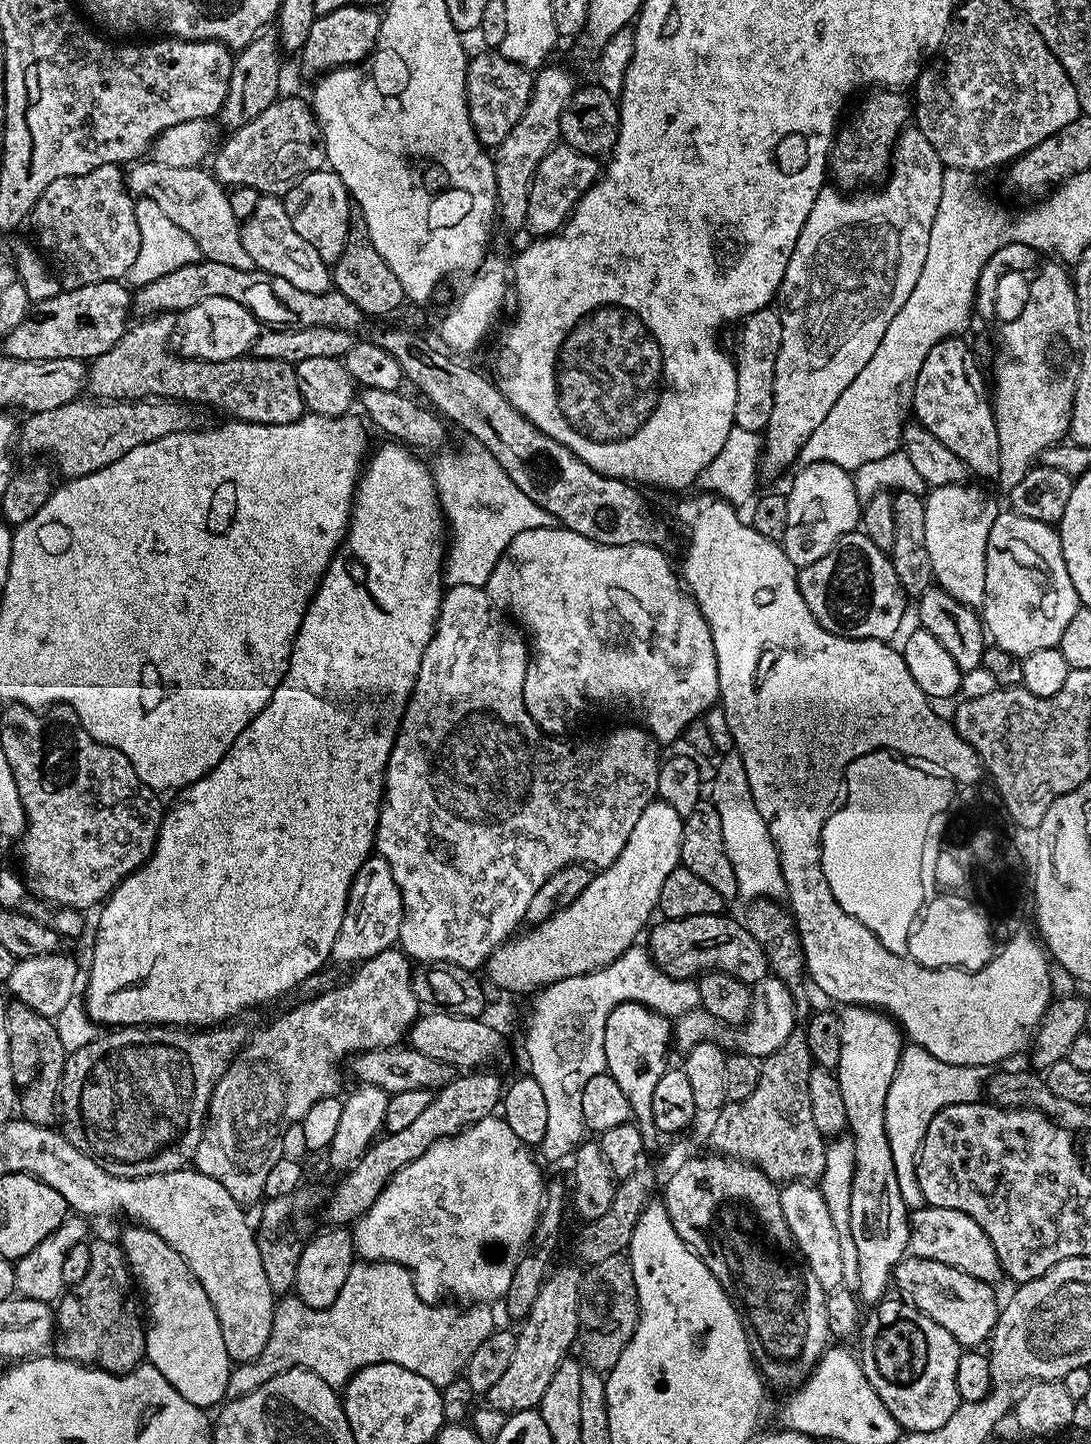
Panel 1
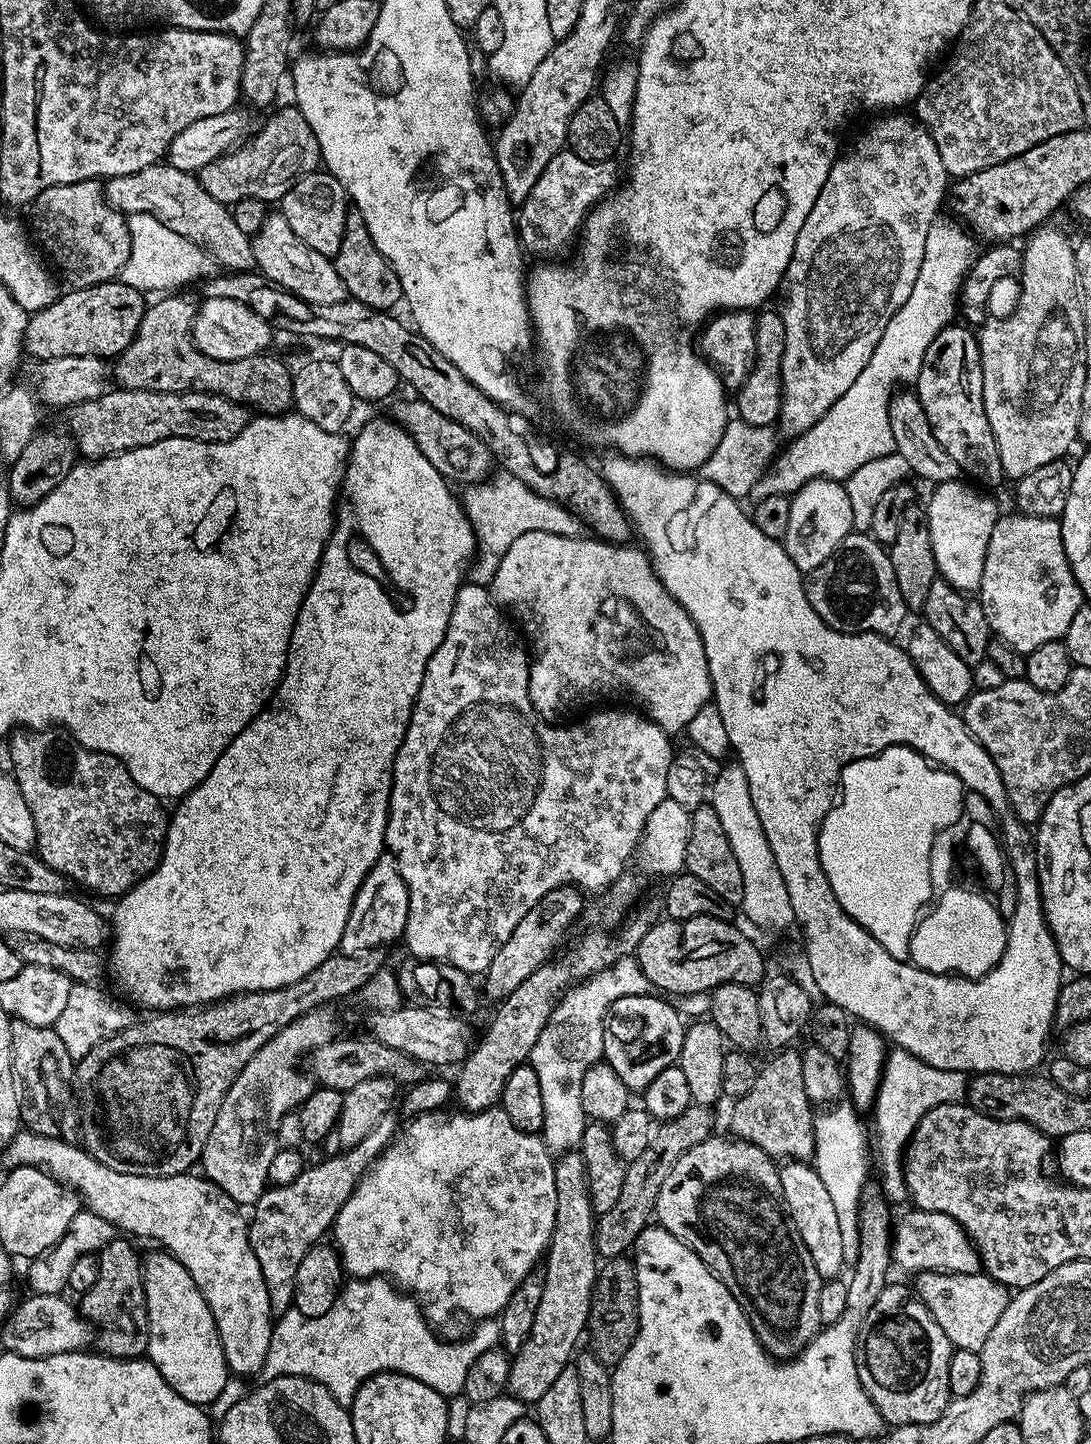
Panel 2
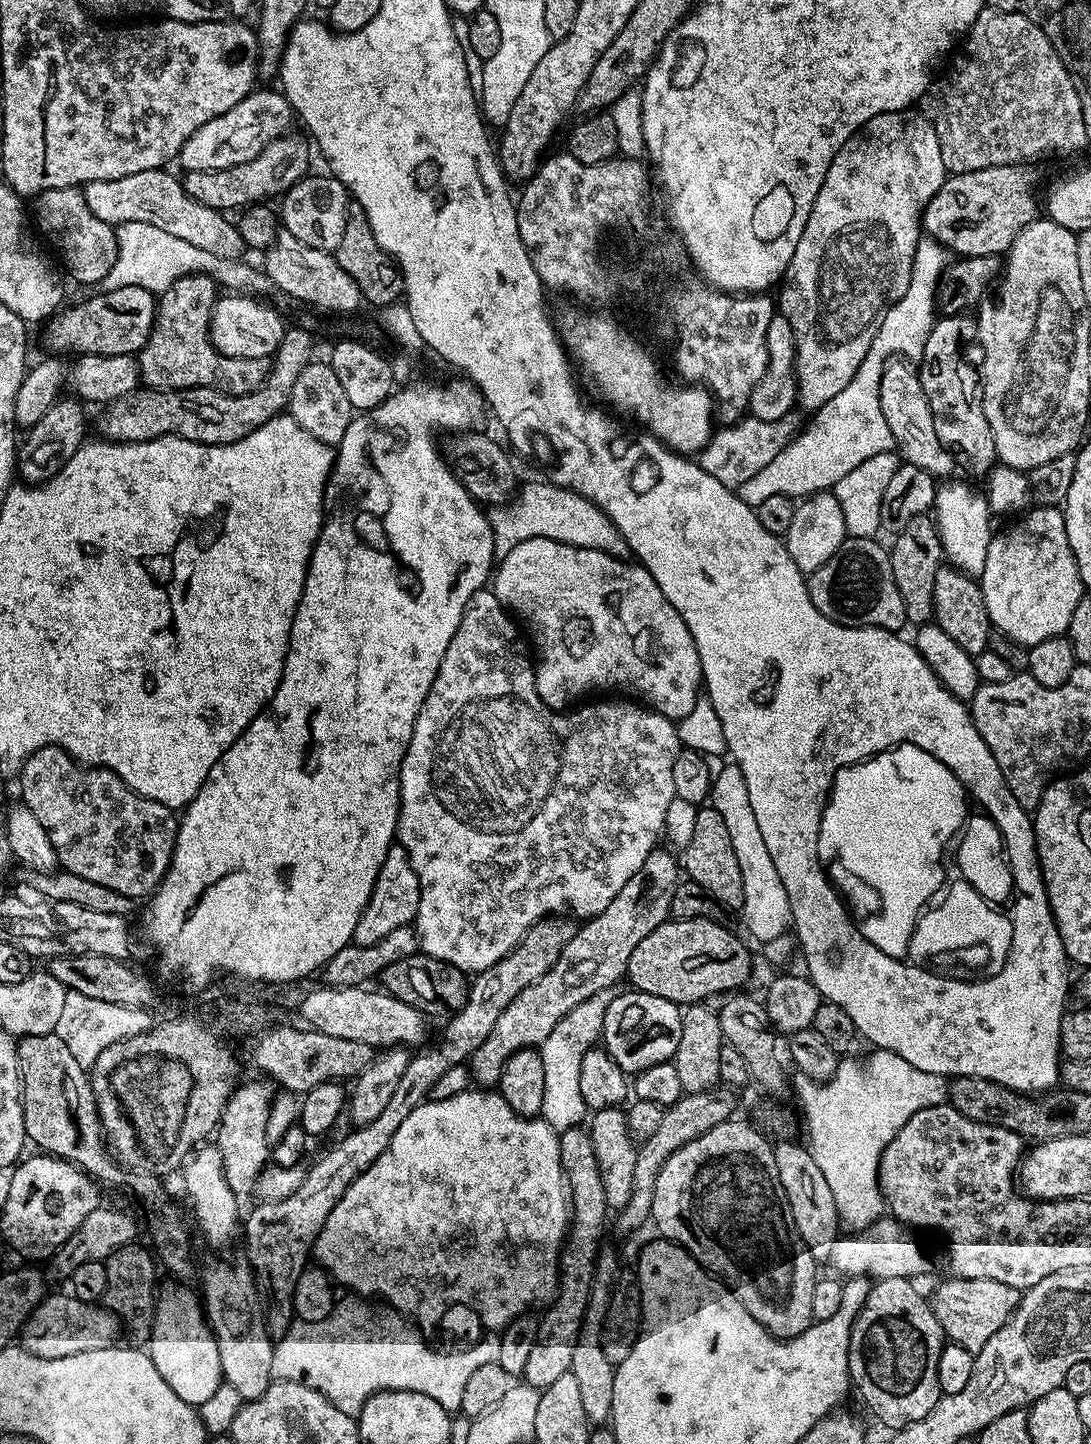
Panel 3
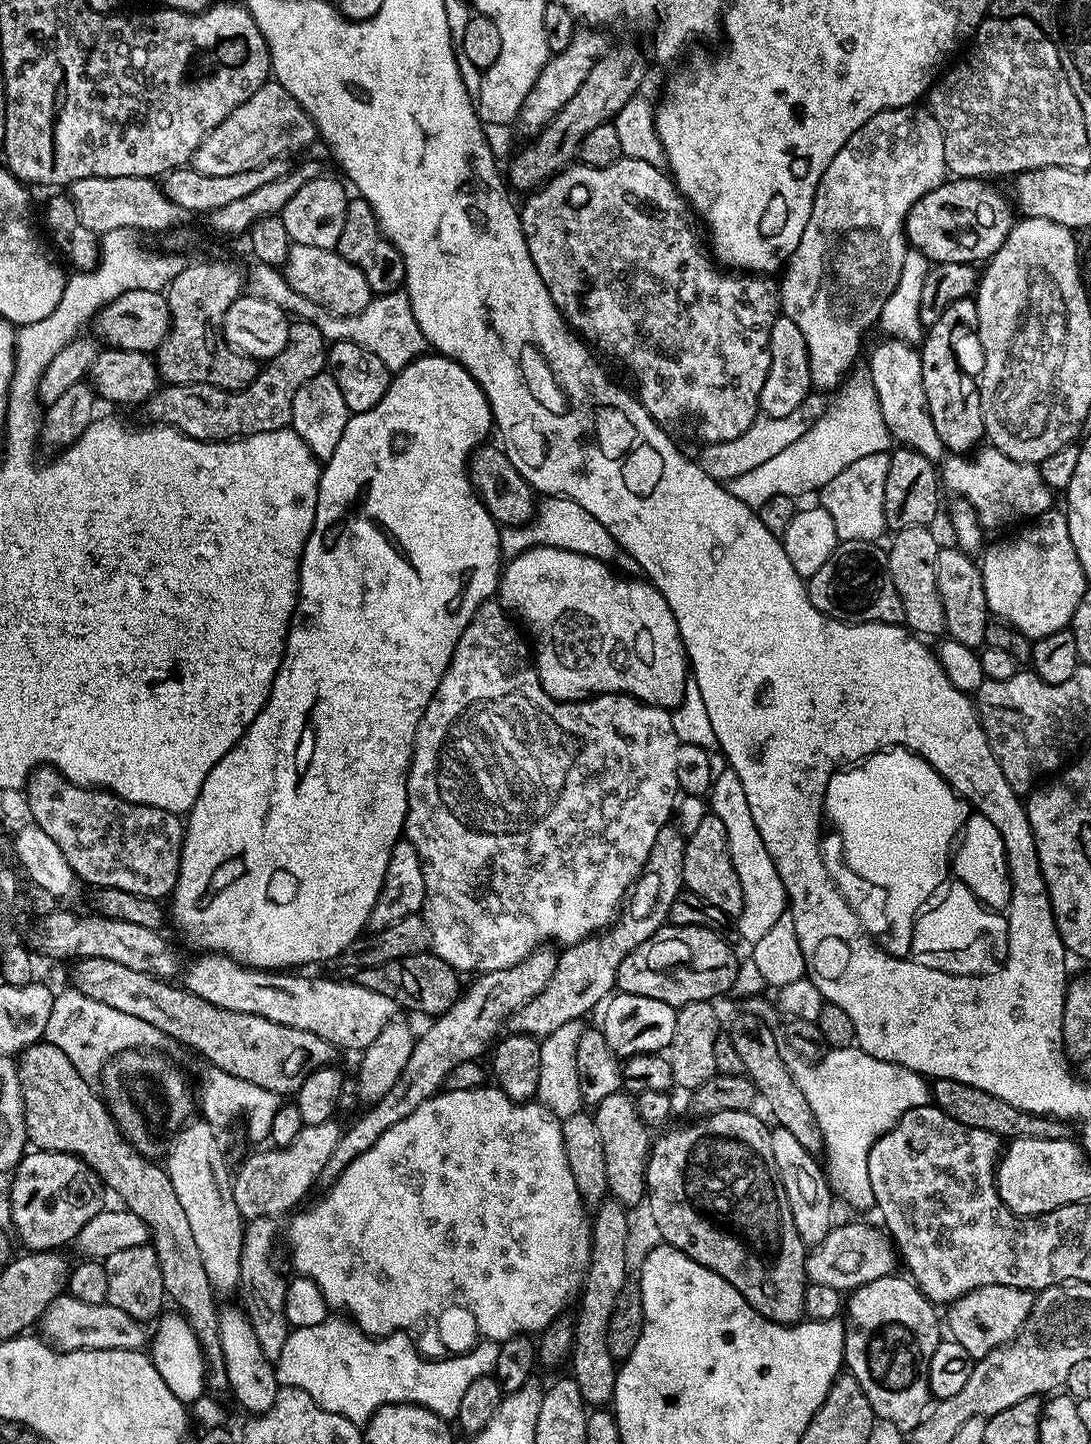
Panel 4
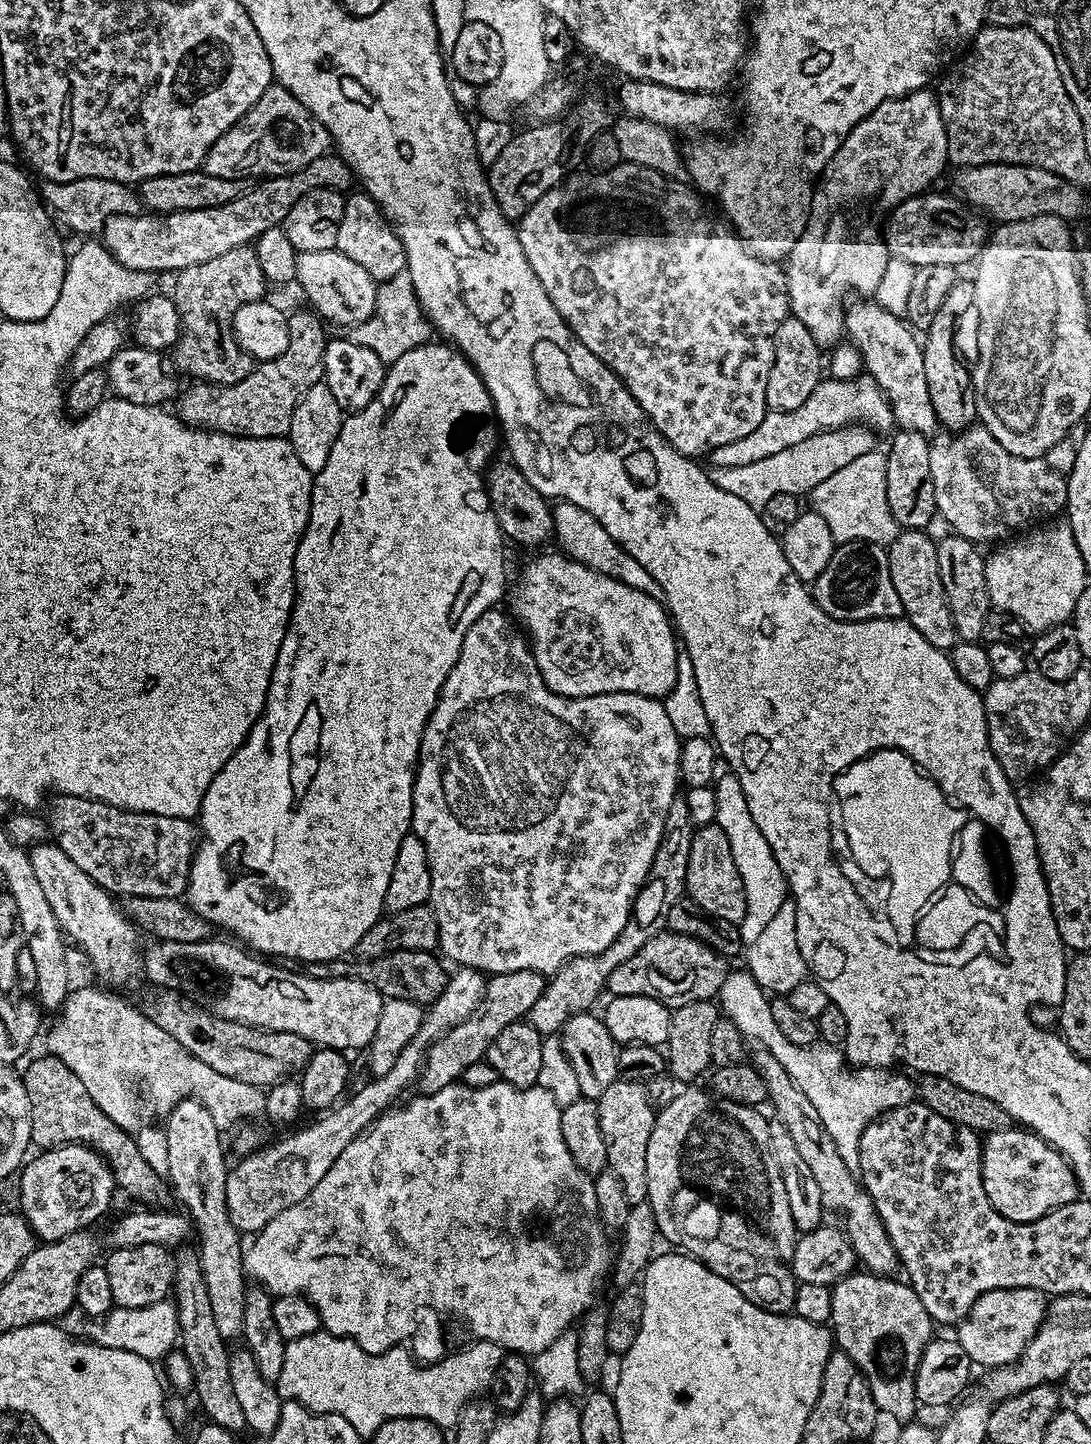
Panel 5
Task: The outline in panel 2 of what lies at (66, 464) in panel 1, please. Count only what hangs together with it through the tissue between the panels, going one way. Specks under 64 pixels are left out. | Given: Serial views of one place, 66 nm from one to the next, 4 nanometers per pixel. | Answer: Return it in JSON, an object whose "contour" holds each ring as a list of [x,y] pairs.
{"contour":[[[116,386],[90,402],[75,404],[67,409],[66,416],[68,416],[66,428],[76,441],[77,453],[93,461],[103,460],[105,456],[117,456],[142,446],[154,446],[154,442],[162,442],[166,438],[201,440],[207,444],[226,442],[242,434],[242,430],[248,425],[250,412],[243,404],[235,404],[213,392],[151,392]]]}

